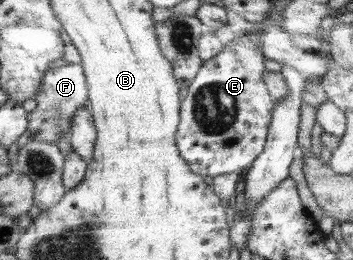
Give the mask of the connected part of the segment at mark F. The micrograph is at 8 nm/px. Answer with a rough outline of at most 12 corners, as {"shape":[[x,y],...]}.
{"shape":[[60,63],[44,76],[29,113],[29,139],[69,137],[90,106],[85,67]]}

